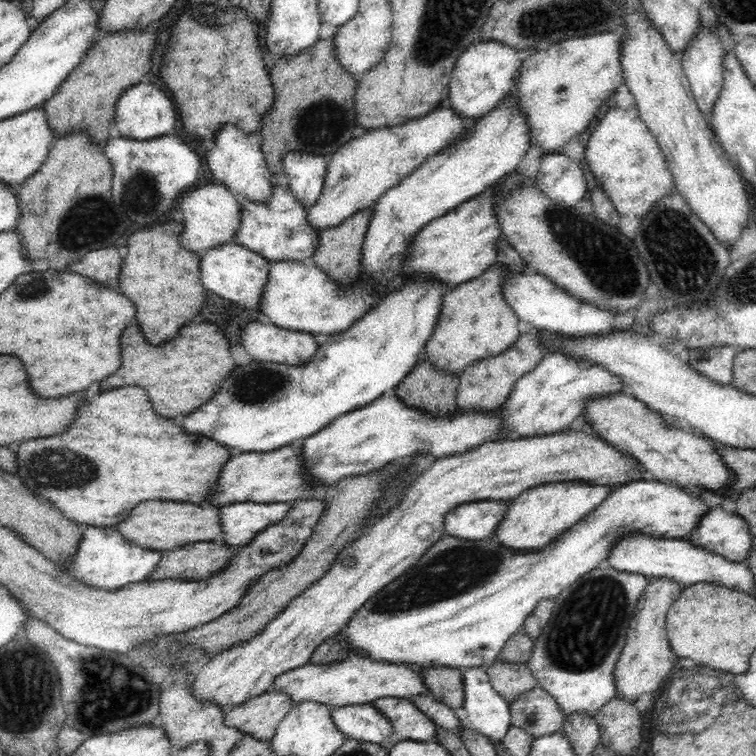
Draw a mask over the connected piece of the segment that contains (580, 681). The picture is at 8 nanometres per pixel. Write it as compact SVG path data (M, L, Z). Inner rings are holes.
M598 567L580 576L555 598L552 616L542 628L542 635L535 640L527 664L538 686L556 699L565 718L577 713L588 713L588 716L595 718L600 708L617 696L618 686L614 683L614 668L626 646L632 617L648 583L649 579L644 574L620 572L614 568L602 570Z

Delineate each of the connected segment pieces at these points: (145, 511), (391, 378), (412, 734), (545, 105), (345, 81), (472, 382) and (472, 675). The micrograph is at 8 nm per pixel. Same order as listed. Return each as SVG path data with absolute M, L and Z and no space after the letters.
M146 501L134 506L122 522L114 524L114 528L126 540L138 546L165 553L197 542L220 541L222 525L219 524L219 511L218 505L208 502L198 505L178 501Z
M406 278L350 328L330 335L310 362L300 366L256 362L236 368L210 402L186 416L184 430L214 438L226 446L232 457L245 452L272 452L303 442L338 416L395 389L408 376L423 357L446 293L437 278Z
M385 697L378 698L373 704L393 726L390 738L382 744L386 749L398 744L401 740L418 742L434 740L438 730L437 725L424 715L417 704L412 703L412 700Z
M609 32L593 34L584 38L568 39L564 42L551 43L546 50L536 51L521 61L517 83L511 92L513 99L520 104L520 109L528 114L529 146L538 146L543 155L560 153L576 135L588 128L590 120L596 116L596 110L604 104L604 98L625 83L620 64L621 33Z
M318 39L308 49L292 57L281 57L272 68L269 69L274 89L274 102L271 108L262 116L260 134L263 139L260 142L267 168L275 176L284 174L283 161L285 155L292 151L306 151L321 155L330 161L334 151L352 138L362 136L367 130L358 128L354 122L354 96L358 78L347 73L338 64L334 56L334 39Z
M535 332L520 333L516 342L495 357L488 357L468 365L466 370L459 374L456 403L459 412L480 412L490 413L499 409L510 396L515 382L518 382L522 375L530 372L543 358L544 352L539 348L538 337Z
M473 667L464 672L465 698L463 708L468 713L470 725L466 728L501 741L511 725L509 705L490 683L487 672Z

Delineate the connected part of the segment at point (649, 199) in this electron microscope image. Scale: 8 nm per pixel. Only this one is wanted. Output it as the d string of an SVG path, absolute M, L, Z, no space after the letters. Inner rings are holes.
M635 104L627 109L612 106L603 112L585 148L586 163L594 180L602 184L602 189L621 216L644 216L657 202L676 190L661 147L640 118Z

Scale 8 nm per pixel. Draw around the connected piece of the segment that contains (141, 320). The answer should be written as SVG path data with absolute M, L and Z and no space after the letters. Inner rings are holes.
M180 219L169 221L128 236L128 256L124 258L120 288L136 304L136 322L146 340L154 346L174 338L204 306L204 288L198 274L199 255L186 250L178 236L183 232Z

